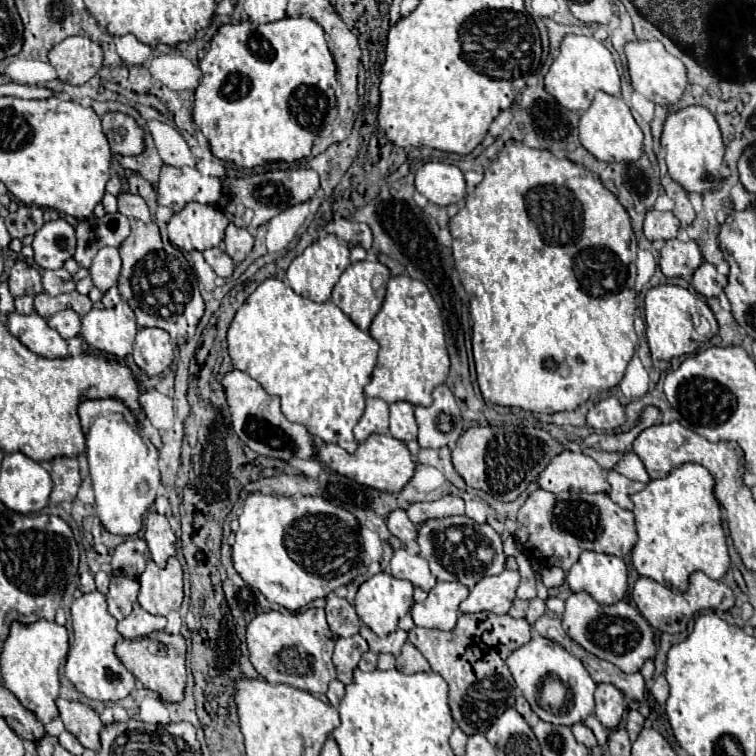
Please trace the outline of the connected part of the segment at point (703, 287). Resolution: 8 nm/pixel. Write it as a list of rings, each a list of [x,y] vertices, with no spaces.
[[[703,262],[693,274],[693,288],[705,298],[717,298],[727,286],[727,276],[719,274],[713,264]]]

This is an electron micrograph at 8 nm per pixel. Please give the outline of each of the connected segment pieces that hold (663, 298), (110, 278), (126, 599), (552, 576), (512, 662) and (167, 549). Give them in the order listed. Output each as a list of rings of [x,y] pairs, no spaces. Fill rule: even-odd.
[[[675,284],[649,288],[649,292],[645,294],[645,326],[651,356],[655,360],[671,360],[695,354],[701,344],[713,336],[713,326],[717,332],[717,320],[705,300],[699,294],[691,294],[687,288]]]
[[[101,248],[97,252],[97,256],[93,258],[93,266],[91,266],[89,272],[91,272],[93,284],[101,292],[107,292],[111,286],[117,284],[119,270],[121,270],[119,250],[117,248]]]
[[[111,576],[109,584],[109,594],[107,594],[107,604],[111,616],[117,620],[123,620],[131,614],[131,606],[137,600],[139,592],[139,582],[133,578],[123,578],[123,576]]]
[[[547,566],[547,568],[541,568],[541,580],[547,588],[553,588],[553,586],[559,586],[563,580],[565,580],[565,572],[561,568],[555,568],[555,566]]]
[[[533,634],[533,638],[525,646],[511,652],[511,656],[507,658],[507,666],[517,688],[523,692],[523,696],[531,704],[531,710],[541,720],[571,726],[585,720],[593,712],[593,692],[597,684],[593,682],[581,660],[571,656],[557,642]]]
[[[149,512],[147,524],[145,524],[145,542],[149,546],[151,558],[159,568],[165,568],[167,558],[175,556],[175,534],[163,514]]]

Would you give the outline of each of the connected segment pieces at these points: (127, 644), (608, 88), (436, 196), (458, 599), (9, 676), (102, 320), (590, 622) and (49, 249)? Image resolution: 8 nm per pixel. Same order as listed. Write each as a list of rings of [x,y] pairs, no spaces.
[[[153,632],[145,638],[127,640],[121,638],[115,644],[115,654],[121,660],[121,664],[135,674],[135,678],[149,690],[157,692],[167,702],[179,702],[183,698],[185,690],[185,640],[183,636],[173,636],[167,632]]]
[[[567,34],[559,48],[559,56],[553,60],[549,72],[545,74],[545,90],[557,98],[561,106],[573,112],[585,112],[591,106],[591,100],[597,90],[603,90],[611,96],[621,96],[619,72],[613,62],[611,52],[603,46],[603,42],[593,36],[575,36]]]
[[[427,162],[417,168],[415,188],[437,206],[457,204],[465,198],[463,172],[453,164]]]
[[[437,582],[425,602],[413,604],[411,618],[415,626],[453,630],[459,614],[459,604],[467,598],[469,590],[459,582]]]
[[[13,620],[9,624],[9,636],[1,648],[1,673],[5,688],[15,694],[15,698],[31,710],[43,724],[57,716],[55,698],[59,692],[59,664],[67,656],[67,630],[49,620],[35,620],[31,624],[21,624]]]
[[[119,302],[115,308],[93,308],[81,320],[81,336],[93,350],[105,352],[123,360],[131,354],[135,340],[135,314],[127,302]]]
[[[575,592],[567,598],[561,620],[563,620],[563,630],[567,632],[569,638],[581,644],[587,652],[615,664],[627,674],[639,672],[645,660],[655,658],[657,646],[653,628],[647,624],[647,620],[643,620],[641,612],[633,604],[621,600],[613,606],[601,606],[587,592]]]
[[[63,218],[45,222],[33,238],[35,262],[41,268],[61,268],[67,258],[75,252],[75,230]]]

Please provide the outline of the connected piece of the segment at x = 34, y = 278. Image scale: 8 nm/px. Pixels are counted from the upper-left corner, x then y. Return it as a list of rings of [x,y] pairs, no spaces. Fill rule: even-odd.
[[[15,262],[11,272],[9,272],[9,292],[13,298],[19,298],[23,294],[35,296],[39,292],[43,292],[43,284],[41,284],[41,272],[37,266],[31,266],[27,262]]]

